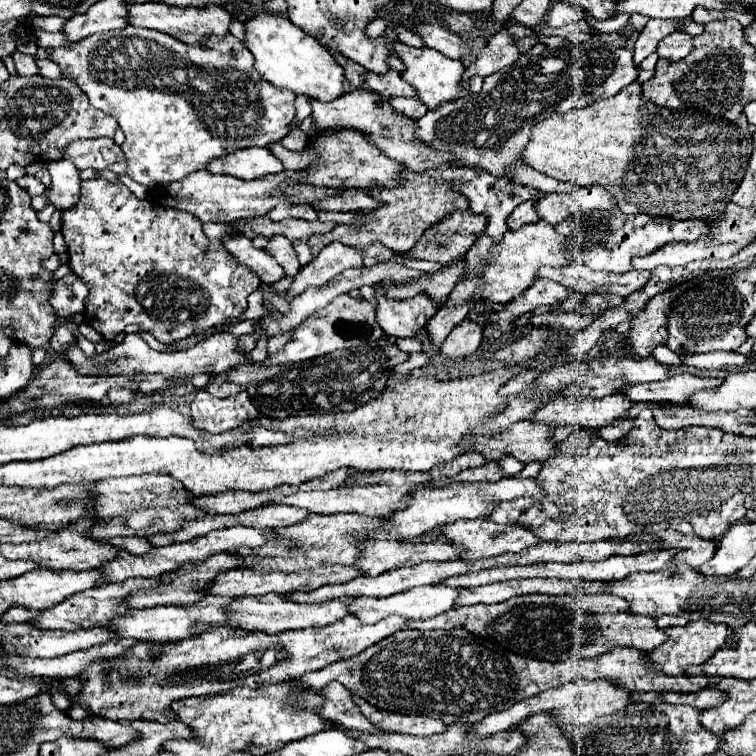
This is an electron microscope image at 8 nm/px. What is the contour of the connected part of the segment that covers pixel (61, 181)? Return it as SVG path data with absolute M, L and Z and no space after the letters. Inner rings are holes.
M59 160L49 162L47 170L53 180L49 188L51 204L61 210L75 206L75 202L79 202L79 190L81 190L79 168L71 160Z

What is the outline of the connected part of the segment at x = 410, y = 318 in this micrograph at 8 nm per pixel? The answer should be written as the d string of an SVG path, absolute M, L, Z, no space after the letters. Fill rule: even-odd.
M377 284L375 286L375 296L379 302L377 322L387 334L397 338L407 338L423 330L437 310L435 302L425 294L417 294L411 300L393 300L385 298L383 294L385 284L383 286Z

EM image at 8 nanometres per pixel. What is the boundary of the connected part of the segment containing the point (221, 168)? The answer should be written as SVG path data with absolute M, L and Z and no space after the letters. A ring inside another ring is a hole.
M247 148L235 150L235 154L227 154L227 158L219 158L219 162L211 162L207 170L217 174L231 174L241 180L257 180L269 174L285 172L281 160L269 148Z

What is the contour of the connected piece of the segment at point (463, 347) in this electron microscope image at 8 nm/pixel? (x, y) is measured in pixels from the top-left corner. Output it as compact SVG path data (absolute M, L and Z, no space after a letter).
M463 320L451 330L451 334L441 344L441 354L447 356L449 360L463 360L465 356L477 350L481 338L483 338L483 324Z

